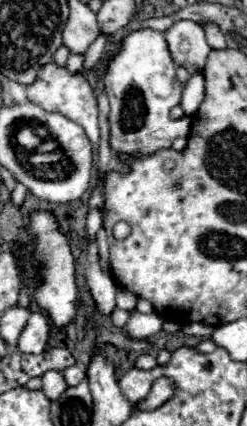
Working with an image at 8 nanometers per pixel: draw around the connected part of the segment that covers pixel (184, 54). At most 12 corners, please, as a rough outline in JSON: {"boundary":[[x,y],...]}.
{"boundary":[[181,20],[165,32],[175,64],[203,72],[211,52],[203,26]]}

